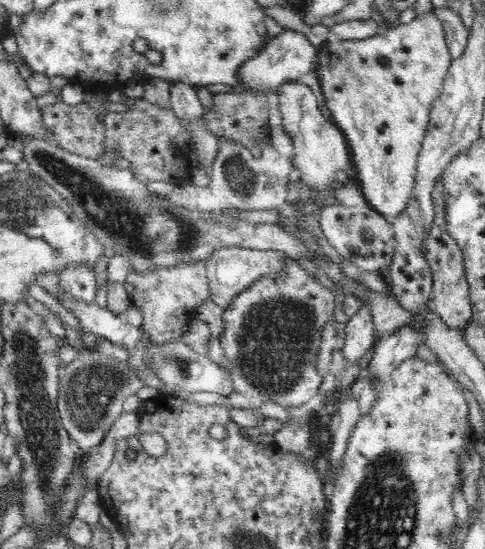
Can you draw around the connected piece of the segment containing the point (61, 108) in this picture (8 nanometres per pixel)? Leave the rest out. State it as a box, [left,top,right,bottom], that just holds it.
[41,99,106,159]

